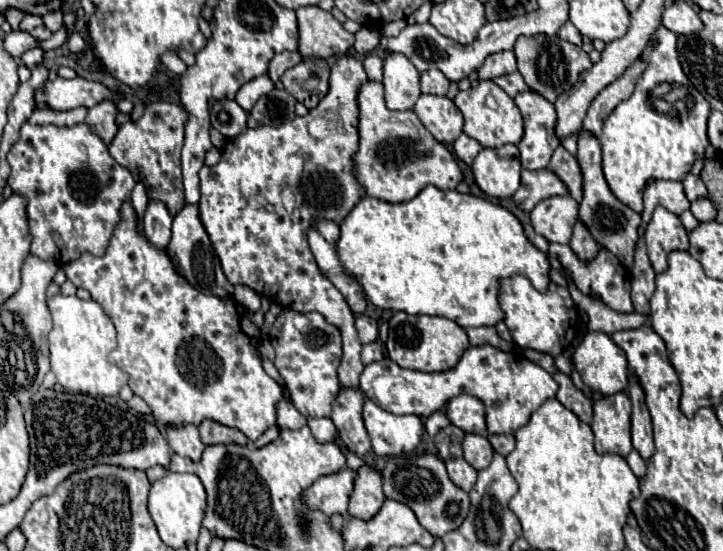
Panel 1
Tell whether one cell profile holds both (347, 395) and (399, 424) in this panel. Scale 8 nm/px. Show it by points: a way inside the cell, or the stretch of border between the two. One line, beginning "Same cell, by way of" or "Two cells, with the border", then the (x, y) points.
Two cells, with the border (367, 399), (363, 406), (363, 420), (366, 426), (366, 431), (370, 436), (372, 453)

